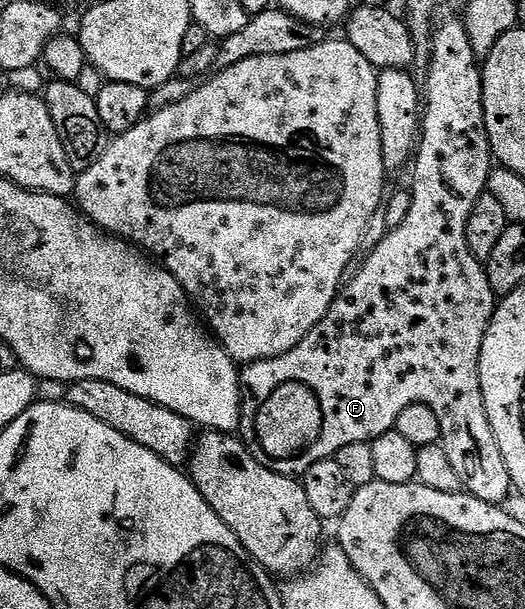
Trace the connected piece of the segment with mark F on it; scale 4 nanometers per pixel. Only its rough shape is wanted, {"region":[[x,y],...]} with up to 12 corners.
{"region":[[462,18],[429,39],[409,217],[249,363],[241,438],[302,477],[487,416],[493,156]]}

